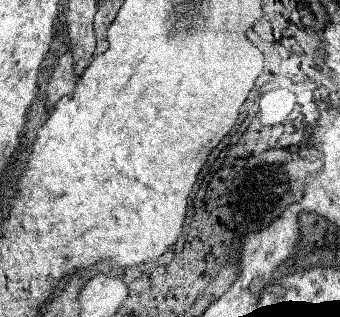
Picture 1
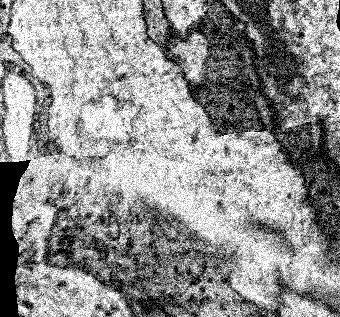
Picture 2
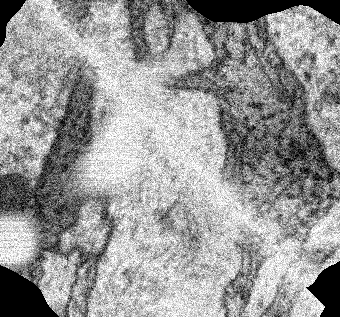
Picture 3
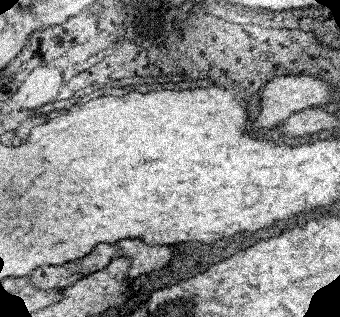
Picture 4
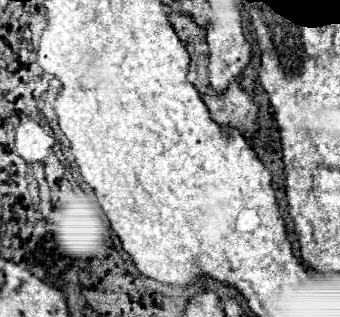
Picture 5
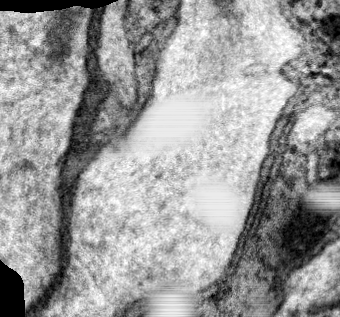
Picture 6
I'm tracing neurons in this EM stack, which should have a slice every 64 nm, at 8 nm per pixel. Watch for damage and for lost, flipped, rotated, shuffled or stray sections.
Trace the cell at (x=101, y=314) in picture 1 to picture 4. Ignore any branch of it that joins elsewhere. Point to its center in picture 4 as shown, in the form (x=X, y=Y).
(x=278, y=100)

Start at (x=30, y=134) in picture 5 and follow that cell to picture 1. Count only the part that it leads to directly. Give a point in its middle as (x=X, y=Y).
(x=274, y=106)

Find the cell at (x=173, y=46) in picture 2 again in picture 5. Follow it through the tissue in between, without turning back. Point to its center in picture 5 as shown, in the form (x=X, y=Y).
(x=234, y=108)

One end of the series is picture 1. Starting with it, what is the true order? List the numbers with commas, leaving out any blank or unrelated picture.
1, 6, 5, 4, 3, 2

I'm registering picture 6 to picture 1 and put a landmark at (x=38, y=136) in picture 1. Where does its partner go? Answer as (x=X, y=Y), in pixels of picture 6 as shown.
(x=75, y=186)

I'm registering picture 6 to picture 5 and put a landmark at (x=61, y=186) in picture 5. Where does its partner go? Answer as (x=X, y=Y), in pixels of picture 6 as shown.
(x=293, y=157)

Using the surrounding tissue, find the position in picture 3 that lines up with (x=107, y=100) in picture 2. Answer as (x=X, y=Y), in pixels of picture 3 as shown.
(x=167, y=253)

